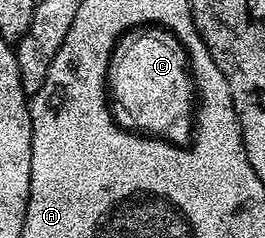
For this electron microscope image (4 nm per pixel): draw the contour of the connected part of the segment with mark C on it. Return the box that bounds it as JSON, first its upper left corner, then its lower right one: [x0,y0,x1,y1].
[107,25,195,145]

